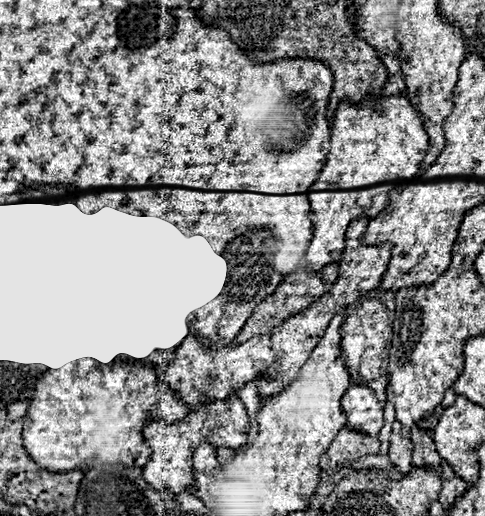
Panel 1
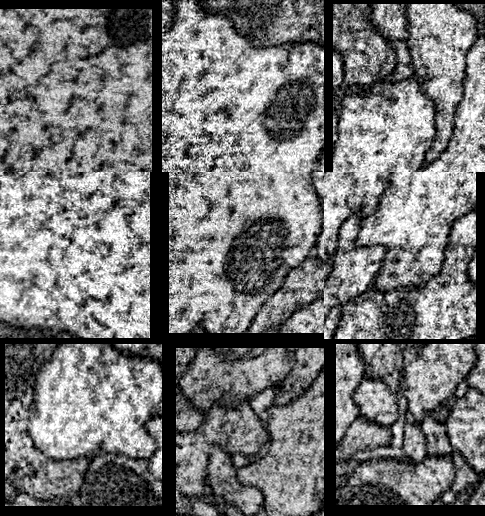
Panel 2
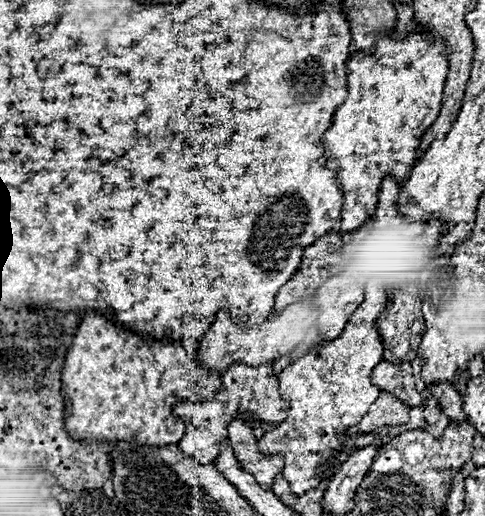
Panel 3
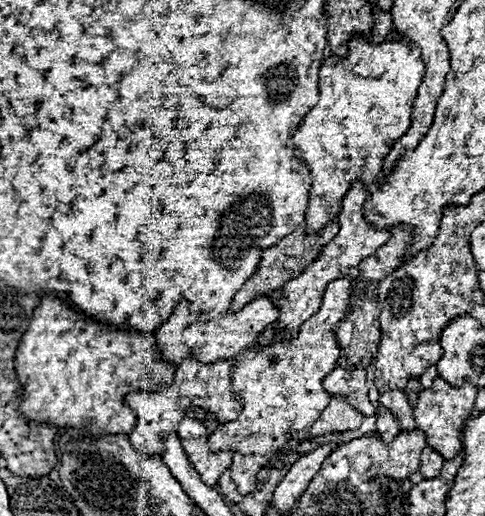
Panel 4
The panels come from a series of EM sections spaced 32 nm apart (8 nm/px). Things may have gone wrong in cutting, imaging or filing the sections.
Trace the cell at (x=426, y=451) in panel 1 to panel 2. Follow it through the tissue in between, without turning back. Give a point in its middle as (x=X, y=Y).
(x=437, y=444)

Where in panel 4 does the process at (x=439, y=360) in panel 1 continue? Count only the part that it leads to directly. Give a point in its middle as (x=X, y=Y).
(x=418, y=301)

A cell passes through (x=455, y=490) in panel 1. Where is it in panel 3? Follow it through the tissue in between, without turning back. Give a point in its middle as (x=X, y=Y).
(x=484, y=453)

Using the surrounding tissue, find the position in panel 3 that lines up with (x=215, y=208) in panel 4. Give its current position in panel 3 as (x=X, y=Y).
(x=250, y=209)

